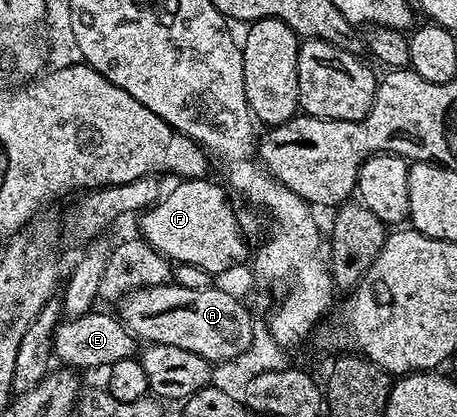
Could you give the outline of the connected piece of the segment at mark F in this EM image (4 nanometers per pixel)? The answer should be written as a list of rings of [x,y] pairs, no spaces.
[[[184,179],[172,190],[165,192],[155,205],[143,210],[140,217],[139,236],[150,243],[163,257],[173,263],[202,267],[202,271],[219,275],[232,269],[244,256],[247,258],[248,245],[244,242],[244,233],[240,230],[240,221],[228,202],[230,193],[223,184],[215,185],[212,179]]]

